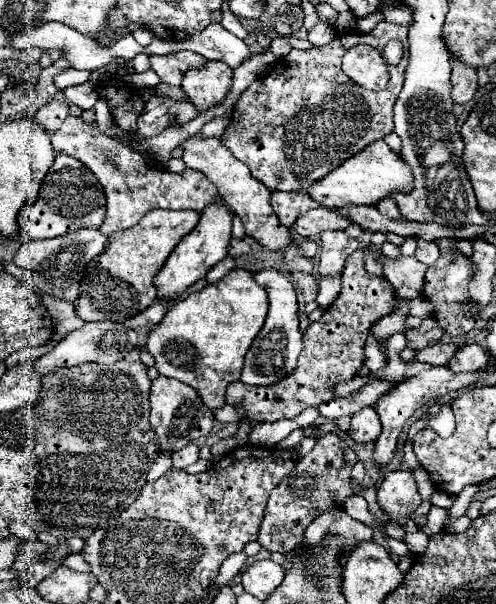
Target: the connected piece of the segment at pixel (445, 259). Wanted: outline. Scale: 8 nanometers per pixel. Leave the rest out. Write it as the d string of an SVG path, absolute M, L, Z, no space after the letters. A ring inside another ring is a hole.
M449 238L435 240L435 244L439 246L439 260L433 266L429 266L429 270L425 274L425 286L423 286L423 296L433 306L433 318L437 320L441 330L451 334L451 336L459 336L459 334L469 332L473 328L473 322L475 322L473 318L465 316L461 312L461 308L457 306L459 302L467 300L467 284L473 276L473 264L467 256L463 256L457 250L457 242L459 240L449 240Z

